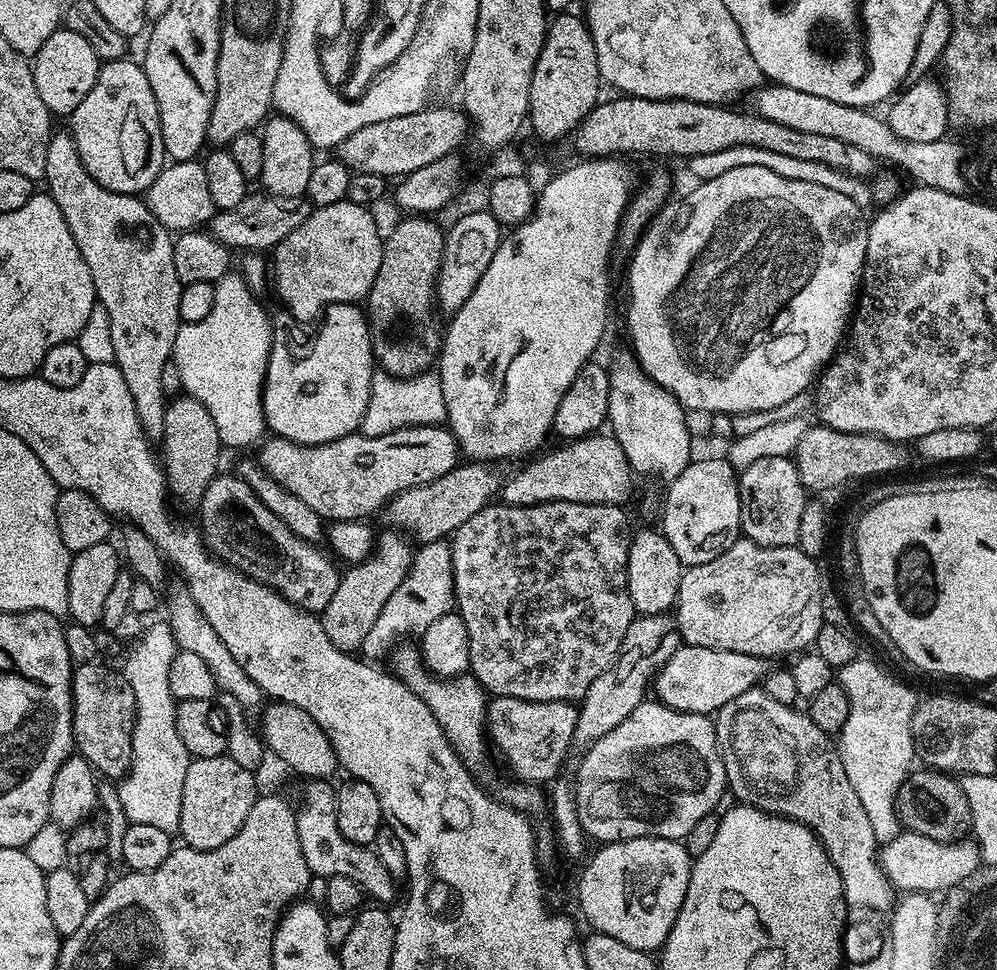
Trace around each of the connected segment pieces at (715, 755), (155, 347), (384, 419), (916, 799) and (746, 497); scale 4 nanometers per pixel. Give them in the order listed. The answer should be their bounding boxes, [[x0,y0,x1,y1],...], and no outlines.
[[574,699,728,842],[43,134,182,441],[362,370,447,436],[896,770,972,843],[739,458,806,548]]

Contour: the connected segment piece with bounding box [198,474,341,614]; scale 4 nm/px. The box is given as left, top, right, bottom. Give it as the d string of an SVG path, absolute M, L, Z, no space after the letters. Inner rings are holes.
M218 474L212 479L198 505L198 527L209 552L231 568L238 569L243 576L274 589L305 612L321 613L338 589L341 573L336 572L337 565L327 555L324 557L317 545L298 538L286 522L278 522L239 476L224 475Z

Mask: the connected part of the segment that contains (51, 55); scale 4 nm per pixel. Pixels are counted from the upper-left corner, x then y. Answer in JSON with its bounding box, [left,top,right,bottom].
[31,26,101,117]

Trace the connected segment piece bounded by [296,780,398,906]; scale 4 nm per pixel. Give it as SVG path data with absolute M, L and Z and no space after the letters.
M308 780L305 785L304 805L299 805L296 821L298 822L298 842L302 846L306 866L310 866L312 875L350 878L359 886L361 892L371 899L372 896L376 899L373 901L388 906L388 903L396 896L398 882L386 870L386 866L382 866L378 854L372 851L371 847L352 844L346 838L342 838L342 830L338 830L336 817L336 788L328 780Z

